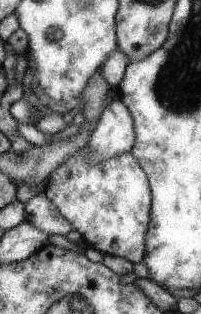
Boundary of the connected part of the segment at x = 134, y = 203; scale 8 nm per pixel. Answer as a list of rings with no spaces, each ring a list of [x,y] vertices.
[[[86,142],[83,147],[65,157],[44,182],[45,189],[42,192],[45,197],[71,224],[72,230],[76,230],[82,236],[88,247],[98,250],[103,255],[114,255],[129,260],[131,263],[141,260],[145,249],[145,232],[149,221],[151,190],[147,174],[144,174],[130,152],[99,163],[91,163]]]

